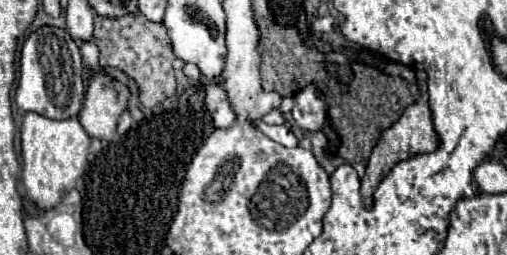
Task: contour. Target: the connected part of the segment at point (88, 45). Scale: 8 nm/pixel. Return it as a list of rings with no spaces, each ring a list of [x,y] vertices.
[[[83,41],[79,49],[81,49],[81,55],[83,55],[83,61],[85,61],[91,69],[97,69],[97,61],[99,61],[99,47],[97,47],[93,41]]]

